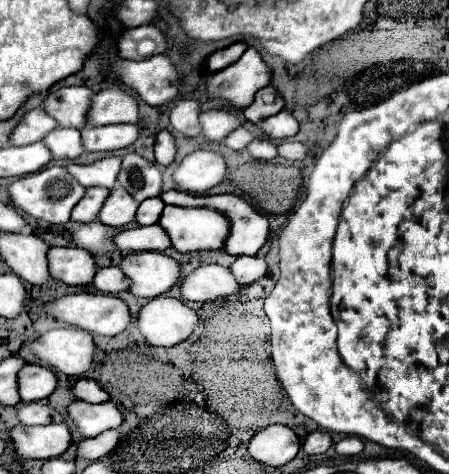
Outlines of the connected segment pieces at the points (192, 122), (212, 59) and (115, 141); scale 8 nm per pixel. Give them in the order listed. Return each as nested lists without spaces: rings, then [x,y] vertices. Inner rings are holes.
[[[181,100],[171,110],[171,124],[177,132],[185,136],[199,136],[201,134],[199,114],[201,114],[201,106],[197,100]]]
[[[235,42],[235,44],[231,44],[231,46],[223,48],[223,50],[217,50],[215,54],[211,54],[211,56],[207,58],[205,68],[207,68],[209,72],[219,72],[219,70],[223,70],[223,68],[235,64],[237,58],[241,58],[245,50],[247,50],[247,44],[245,44],[245,42]]]
[[[115,124],[115,126],[87,126],[81,130],[83,144],[89,152],[111,152],[129,148],[137,136],[139,130],[135,124]]]

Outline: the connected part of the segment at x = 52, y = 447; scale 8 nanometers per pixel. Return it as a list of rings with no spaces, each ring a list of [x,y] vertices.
[[[65,422],[49,426],[15,426],[11,430],[15,452],[21,458],[55,458],[71,446],[71,430]]]

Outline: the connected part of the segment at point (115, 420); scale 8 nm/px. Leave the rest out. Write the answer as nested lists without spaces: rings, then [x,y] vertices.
[[[113,400],[101,402],[101,404],[89,404],[89,402],[73,402],[67,406],[69,416],[77,424],[77,430],[83,438],[93,438],[109,428],[119,428],[123,422],[123,414],[119,412],[117,404]]]

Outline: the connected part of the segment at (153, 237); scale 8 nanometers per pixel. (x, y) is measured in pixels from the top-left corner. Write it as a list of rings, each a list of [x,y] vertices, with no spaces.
[[[159,224],[123,230],[119,236],[115,236],[115,244],[123,252],[143,252],[143,250],[163,252],[171,248],[169,234],[165,234],[165,230]]]

